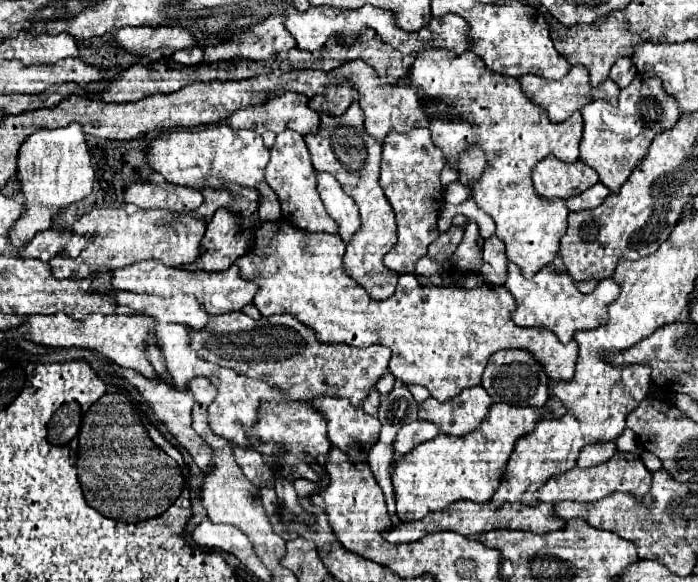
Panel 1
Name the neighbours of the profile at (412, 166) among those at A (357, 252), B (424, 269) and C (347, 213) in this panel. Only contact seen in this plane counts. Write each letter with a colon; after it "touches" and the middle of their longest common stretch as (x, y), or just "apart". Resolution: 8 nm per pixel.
A: touches (393, 214)
B: touches (417, 261)
C: apart

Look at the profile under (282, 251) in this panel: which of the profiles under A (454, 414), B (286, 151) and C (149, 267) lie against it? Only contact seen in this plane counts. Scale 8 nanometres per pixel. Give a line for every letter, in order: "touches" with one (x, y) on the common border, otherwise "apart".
A: touches (455, 395)
B: touches (306, 229)
C: touches (247, 279)

